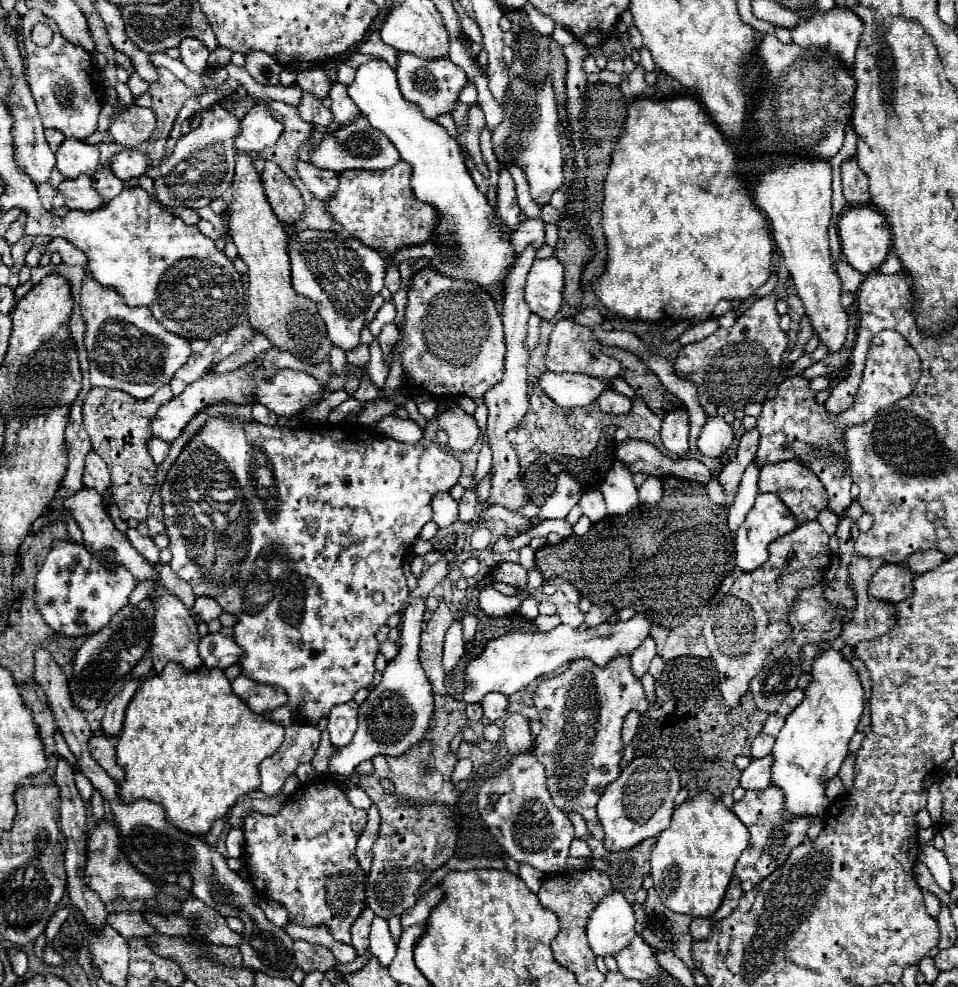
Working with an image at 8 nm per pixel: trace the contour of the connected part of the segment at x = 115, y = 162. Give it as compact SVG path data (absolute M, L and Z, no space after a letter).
M122 150L110 162L114 174L120 180L132 180L132 178L144 176L146 170L150 168L150 164L152 164L152 160L146 154L142 154L140 150Z

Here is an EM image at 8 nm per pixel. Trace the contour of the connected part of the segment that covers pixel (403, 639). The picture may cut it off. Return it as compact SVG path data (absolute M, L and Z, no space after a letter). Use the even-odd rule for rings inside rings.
M412 598L408 608L404 610L404 624L400 636L400 652L398 656L388 662L382 682L374 686L368 700L360 706L360 720L358 730L344 750L338 750L330 762L328 770L340 776L352 776L354 768L364 762L372 760L376 754L384 756L400 756L412 744L420 742L420 736L426 734L426 728L432 720L432 688L426 680L426 674L418 660L418 646L420 646L420 630L422 630L422 616L426 612L426 598Z

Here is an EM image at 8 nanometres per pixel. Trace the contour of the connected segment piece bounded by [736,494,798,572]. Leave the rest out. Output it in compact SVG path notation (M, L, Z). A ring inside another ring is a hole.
M758 494L754 508L748 512L746 520L736 530L736 566L742 572L752 572L760 568L768 560L768 546L776 538L792 532L798 526L796 518L790 510L786 510L786 504L776 494Z

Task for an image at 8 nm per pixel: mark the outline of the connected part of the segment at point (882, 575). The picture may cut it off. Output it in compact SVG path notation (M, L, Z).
M884 564L868 582L868 598L902 602L912 594L914 574L902 564Z

